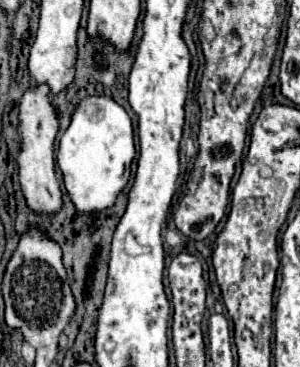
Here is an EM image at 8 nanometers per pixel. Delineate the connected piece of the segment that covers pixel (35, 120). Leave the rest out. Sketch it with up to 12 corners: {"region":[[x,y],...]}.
{"region":[[30,87],[20,101],[20,187],[36,215],[62,209],[58,117]]}

